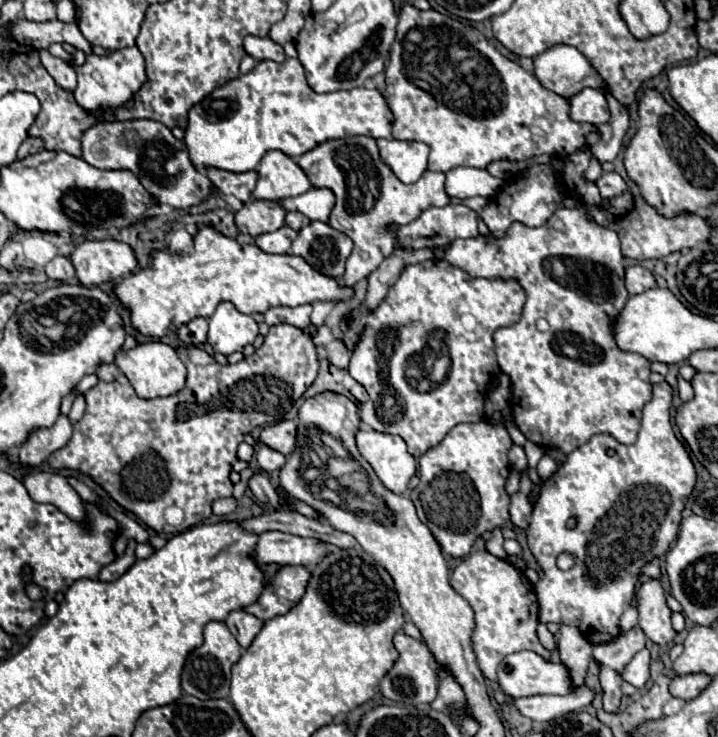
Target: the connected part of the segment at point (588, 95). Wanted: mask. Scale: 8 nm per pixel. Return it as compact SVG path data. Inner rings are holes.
M584 88L570 100L570 118L574 122L590 122L590 124L606 124L610 120L610 110L606 98L592 88Z

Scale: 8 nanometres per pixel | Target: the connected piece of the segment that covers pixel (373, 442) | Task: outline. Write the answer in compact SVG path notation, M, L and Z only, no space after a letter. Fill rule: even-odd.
M362 426L356 434L356 446L388 490L396 494L406 490L408 480L416 474L416 460L408 454L400 436L380 434Z

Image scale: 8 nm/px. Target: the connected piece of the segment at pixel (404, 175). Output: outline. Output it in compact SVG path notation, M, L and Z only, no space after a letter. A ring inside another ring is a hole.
M378 140L378 148L382 160L404 184L412 184L424 174L430 152L430 148L424 142Z

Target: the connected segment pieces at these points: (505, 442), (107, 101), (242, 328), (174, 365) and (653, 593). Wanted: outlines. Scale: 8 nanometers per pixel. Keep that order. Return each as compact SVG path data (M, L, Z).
M487 420L476 424L458 424L454 426L446 438L432 450L428 450L420 458L420 484L412 490L410 498L416 506L418 518L432 530L436 540L440 542L444 554L448 556L466 556L478 536L490 532L494 528L504 526L510 514L510 498L504 490L504 482L508 478L508 450L512 440L503 425L491 425Z
M136 46L116 50L110 56L90 54L86 56L84 66L76 66L76 72L78 72L78 86L74 90L74 96L76 102L86 110L102 106L114 106L114 108L124 106L124 102L132 100L132 94L136 94L136 90L140 90L140 86L146 82L144 58Z
M222 302L208 322L208 344L214 348L214 352L224 356L240 352L258 336L258 324L254 318L238 312L230 302Z
M146 342L138 344L132 350L118 352L114 364L120 368L120 372L130 380L132 388L140 398L158 398L158 396L172 396L176 394L184 382L186 382L186 366L178 358L176 350L162 342Z
M648 580L638 586L636 608L640 612L638 626L656 644L668 644L674 640L676 630L672 628L672 610L666 606L666 592L660 580Z

